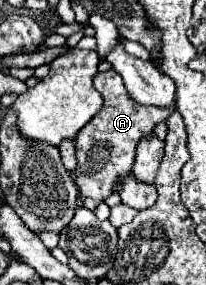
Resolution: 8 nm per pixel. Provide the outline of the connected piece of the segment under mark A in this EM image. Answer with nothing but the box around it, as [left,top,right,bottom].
[75,70,175,210]

